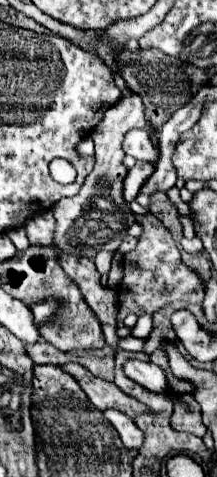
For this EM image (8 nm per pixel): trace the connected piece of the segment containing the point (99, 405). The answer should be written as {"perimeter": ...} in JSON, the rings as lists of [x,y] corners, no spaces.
{"perimeter":[[[64,363],[60,367],[78,381],[78,385],[82,387],[82,391],[90,399],[90,403],[96,409],[100,409],[100,411],[107,409],[107,401],[126,401],[129,398],[114,383],[108,383],[104,379],[92,377],[92,373],[88,369],[84,369],[82,365],[78,365],[78,363]]]}

